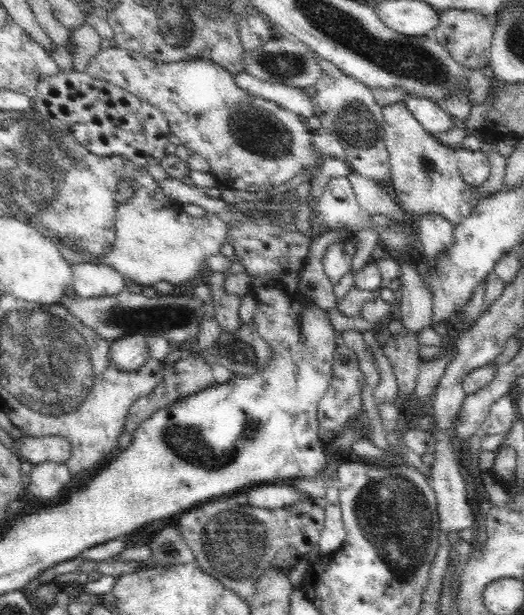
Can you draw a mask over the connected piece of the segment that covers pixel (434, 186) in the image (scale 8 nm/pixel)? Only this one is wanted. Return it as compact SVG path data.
M405 102L385 106L382 114L384 142L390 155L390 191L405 209L408 220L417 224L423 213L441 213L453 226L461 223L483 196L480 196L480 188L467 185L461 178L456 147L445 146L427 133Z

